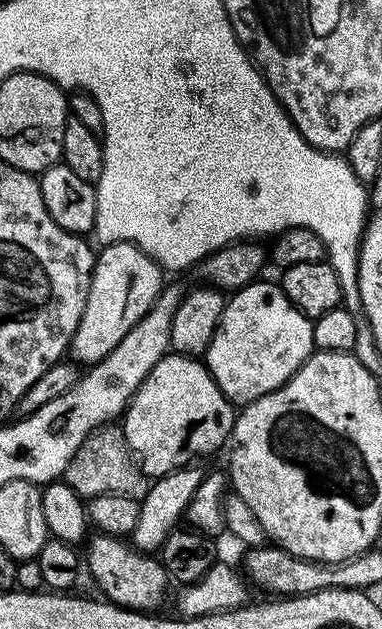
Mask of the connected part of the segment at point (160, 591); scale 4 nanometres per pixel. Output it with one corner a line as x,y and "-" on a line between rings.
94,535
85,542
84,565
90,568
90,577
98,584
103,598
111,605
135,611
158,611
166,597
168,578
166,569
157,556
139,551
121,537

